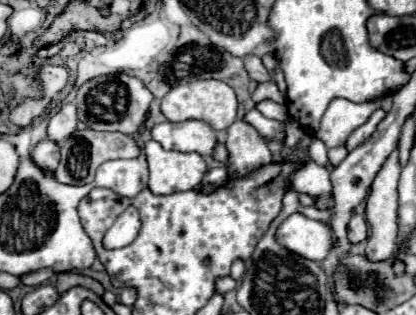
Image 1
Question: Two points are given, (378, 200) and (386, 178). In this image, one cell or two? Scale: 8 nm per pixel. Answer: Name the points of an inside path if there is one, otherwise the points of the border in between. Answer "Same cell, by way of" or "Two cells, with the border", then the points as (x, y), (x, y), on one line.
Same cell, by way of (383, 189)

